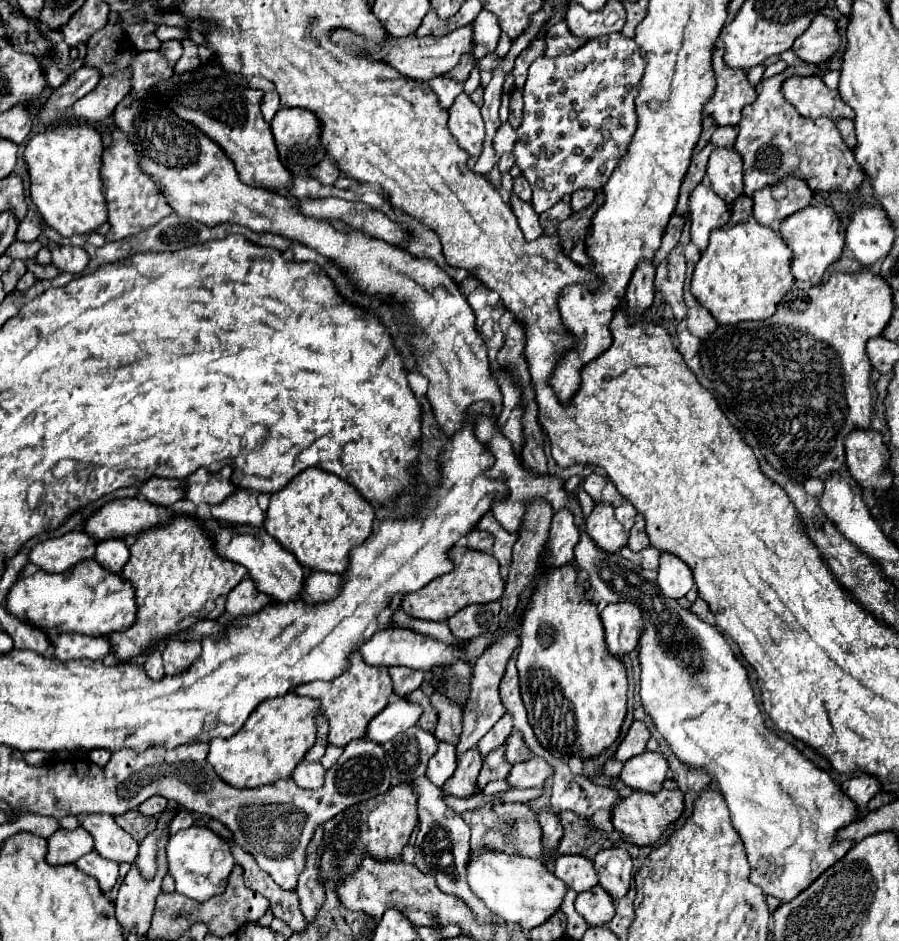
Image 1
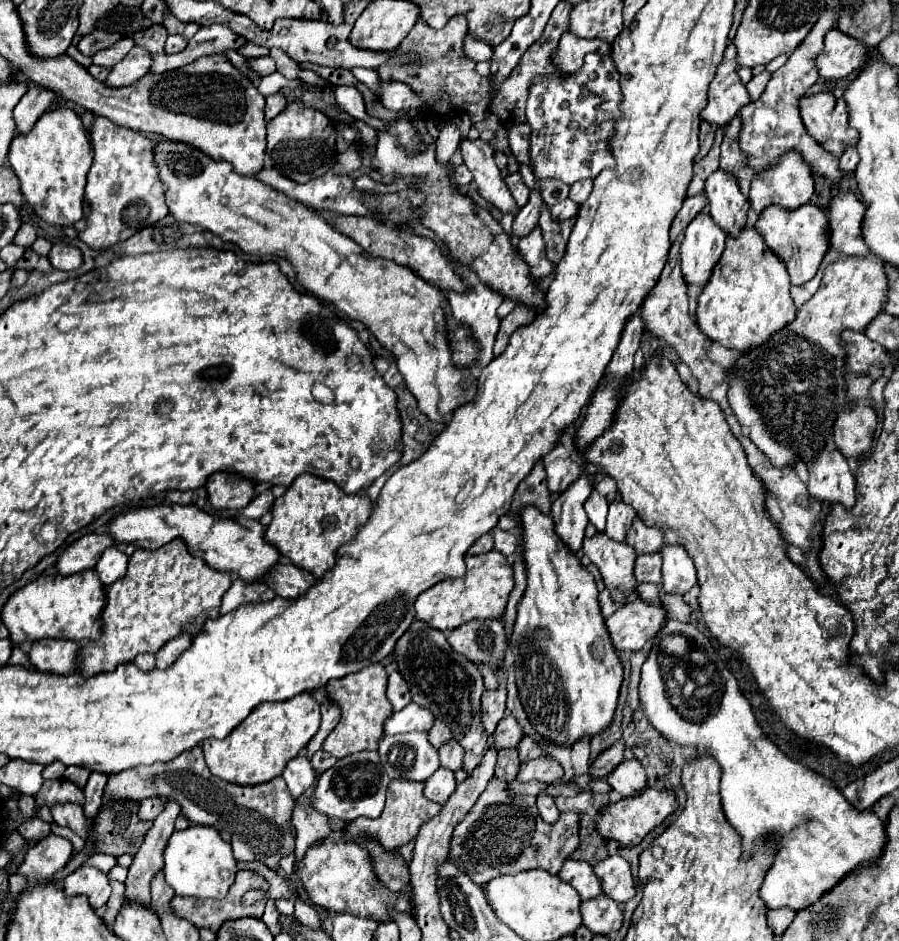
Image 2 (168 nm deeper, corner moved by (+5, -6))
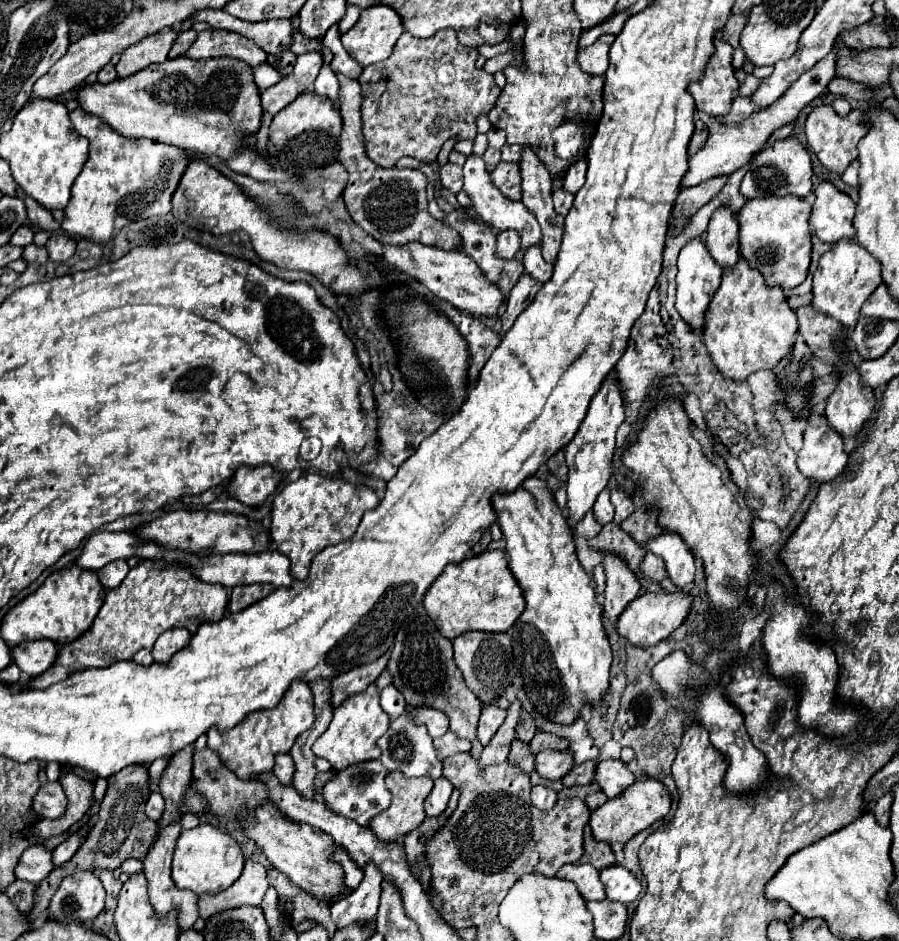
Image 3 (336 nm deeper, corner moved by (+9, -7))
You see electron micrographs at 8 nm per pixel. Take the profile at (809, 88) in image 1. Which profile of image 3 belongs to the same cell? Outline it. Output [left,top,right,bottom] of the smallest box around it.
[805,104,867,174]

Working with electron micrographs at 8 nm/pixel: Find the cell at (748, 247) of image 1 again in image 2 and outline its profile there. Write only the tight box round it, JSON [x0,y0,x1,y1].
[697,229,797,353]

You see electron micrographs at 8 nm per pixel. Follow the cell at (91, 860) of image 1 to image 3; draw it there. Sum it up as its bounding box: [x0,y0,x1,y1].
[49,872,105,922]

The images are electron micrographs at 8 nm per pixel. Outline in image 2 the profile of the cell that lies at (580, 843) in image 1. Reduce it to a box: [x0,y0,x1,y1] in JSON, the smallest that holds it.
[571,815,609,865]

